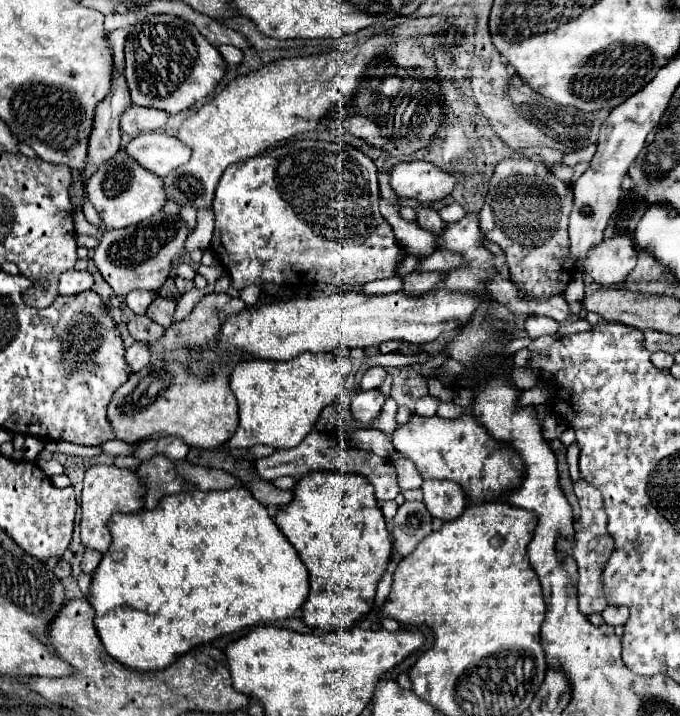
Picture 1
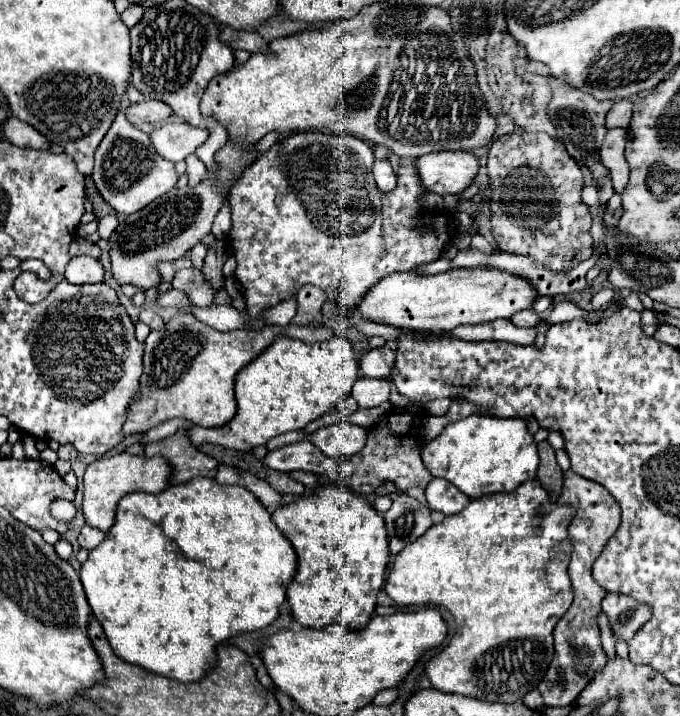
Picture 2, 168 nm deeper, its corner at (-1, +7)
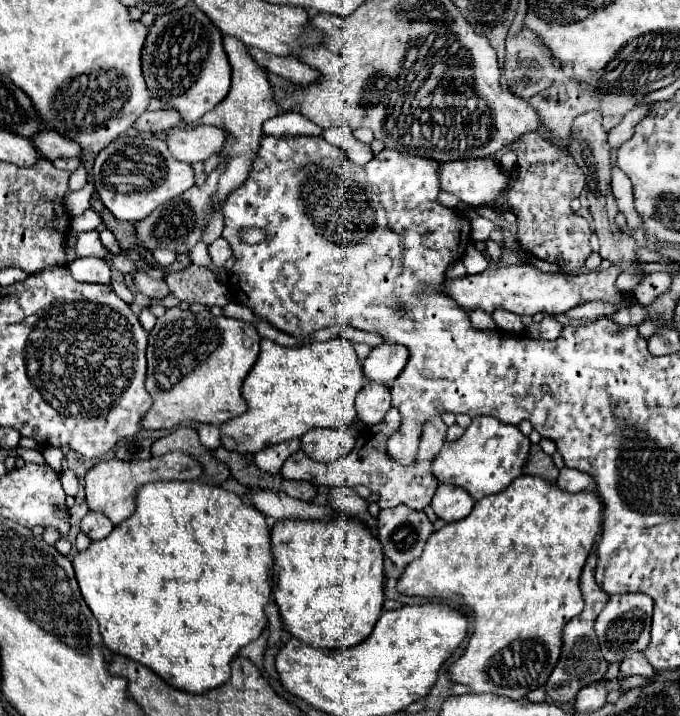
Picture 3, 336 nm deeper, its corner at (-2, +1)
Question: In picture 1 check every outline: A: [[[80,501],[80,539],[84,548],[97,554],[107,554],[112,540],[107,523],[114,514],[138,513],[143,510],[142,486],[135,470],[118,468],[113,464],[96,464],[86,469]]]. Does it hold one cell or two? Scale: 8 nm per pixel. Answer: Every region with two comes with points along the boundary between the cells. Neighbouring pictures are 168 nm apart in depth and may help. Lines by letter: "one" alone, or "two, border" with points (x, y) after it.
A: one

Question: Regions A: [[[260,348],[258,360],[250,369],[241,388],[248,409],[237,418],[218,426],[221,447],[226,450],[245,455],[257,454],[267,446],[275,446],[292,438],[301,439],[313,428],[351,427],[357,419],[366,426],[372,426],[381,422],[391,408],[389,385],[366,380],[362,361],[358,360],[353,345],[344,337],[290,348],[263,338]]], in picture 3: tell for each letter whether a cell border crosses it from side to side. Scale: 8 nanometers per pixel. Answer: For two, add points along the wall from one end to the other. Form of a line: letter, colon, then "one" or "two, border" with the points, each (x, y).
A: two, border (367, 381), (354, 398), (354, 409), (357, 418)

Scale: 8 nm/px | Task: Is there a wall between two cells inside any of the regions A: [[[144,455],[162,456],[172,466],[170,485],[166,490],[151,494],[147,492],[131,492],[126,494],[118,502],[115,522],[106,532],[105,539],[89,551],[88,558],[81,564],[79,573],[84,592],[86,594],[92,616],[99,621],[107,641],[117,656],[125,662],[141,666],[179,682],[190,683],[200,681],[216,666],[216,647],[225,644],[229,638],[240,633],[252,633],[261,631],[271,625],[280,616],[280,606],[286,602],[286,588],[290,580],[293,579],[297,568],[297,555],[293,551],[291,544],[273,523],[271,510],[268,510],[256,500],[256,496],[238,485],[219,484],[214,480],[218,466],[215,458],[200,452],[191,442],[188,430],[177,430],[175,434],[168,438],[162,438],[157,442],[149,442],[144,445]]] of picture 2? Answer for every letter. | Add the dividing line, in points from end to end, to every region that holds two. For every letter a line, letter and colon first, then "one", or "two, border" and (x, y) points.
A: two, border (213, 478), (197, 475), (184, 482), (170, 485)

